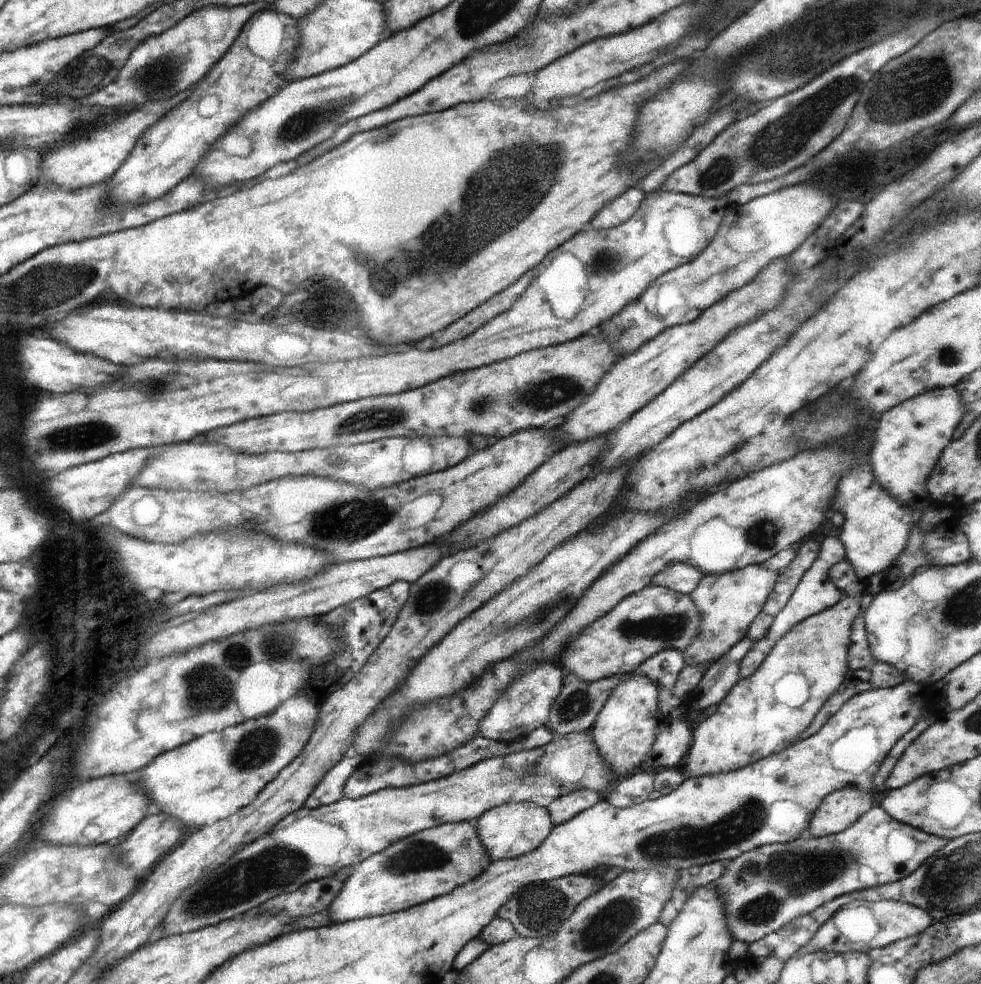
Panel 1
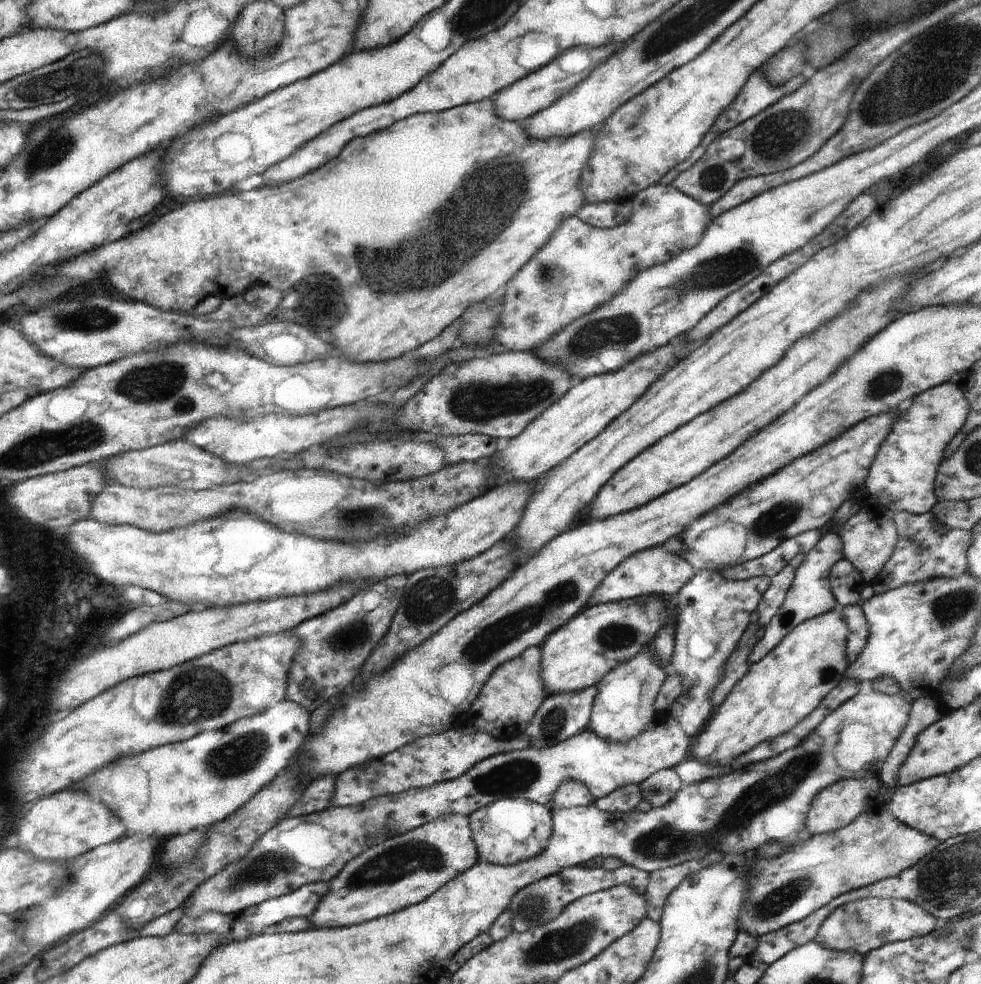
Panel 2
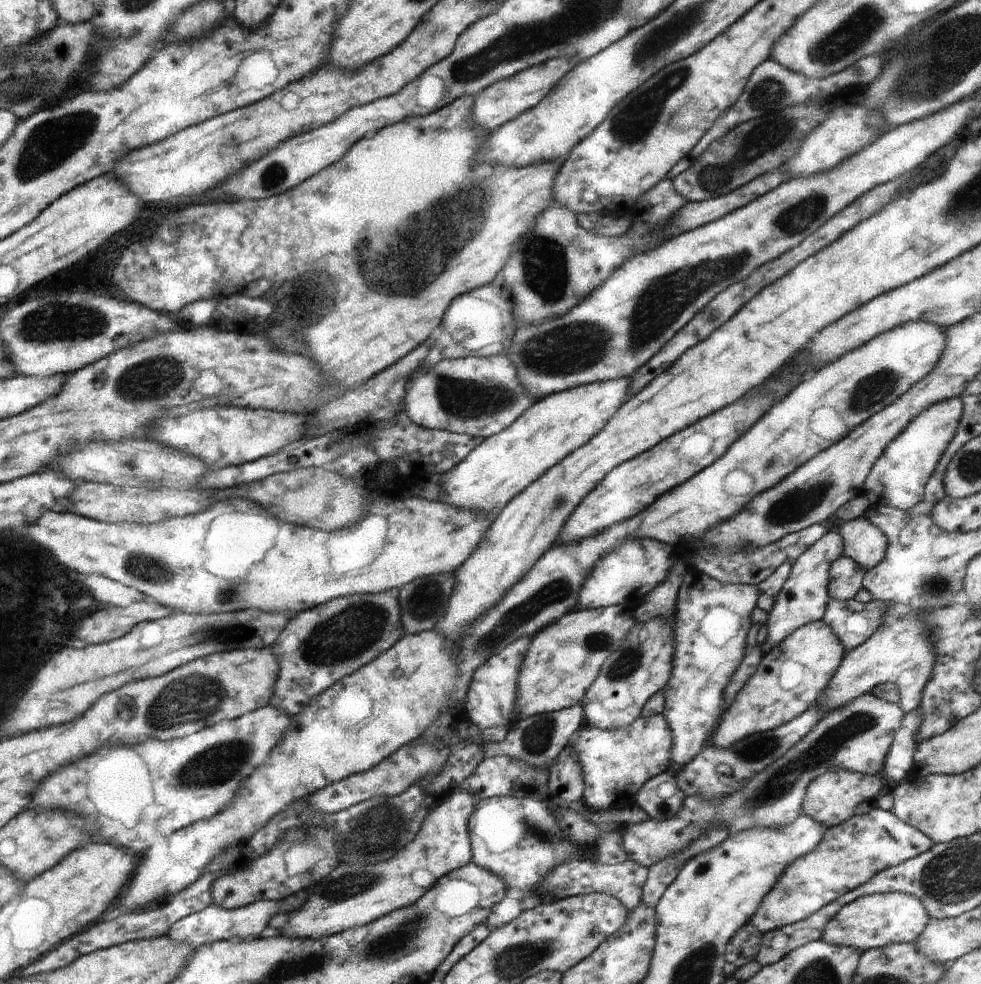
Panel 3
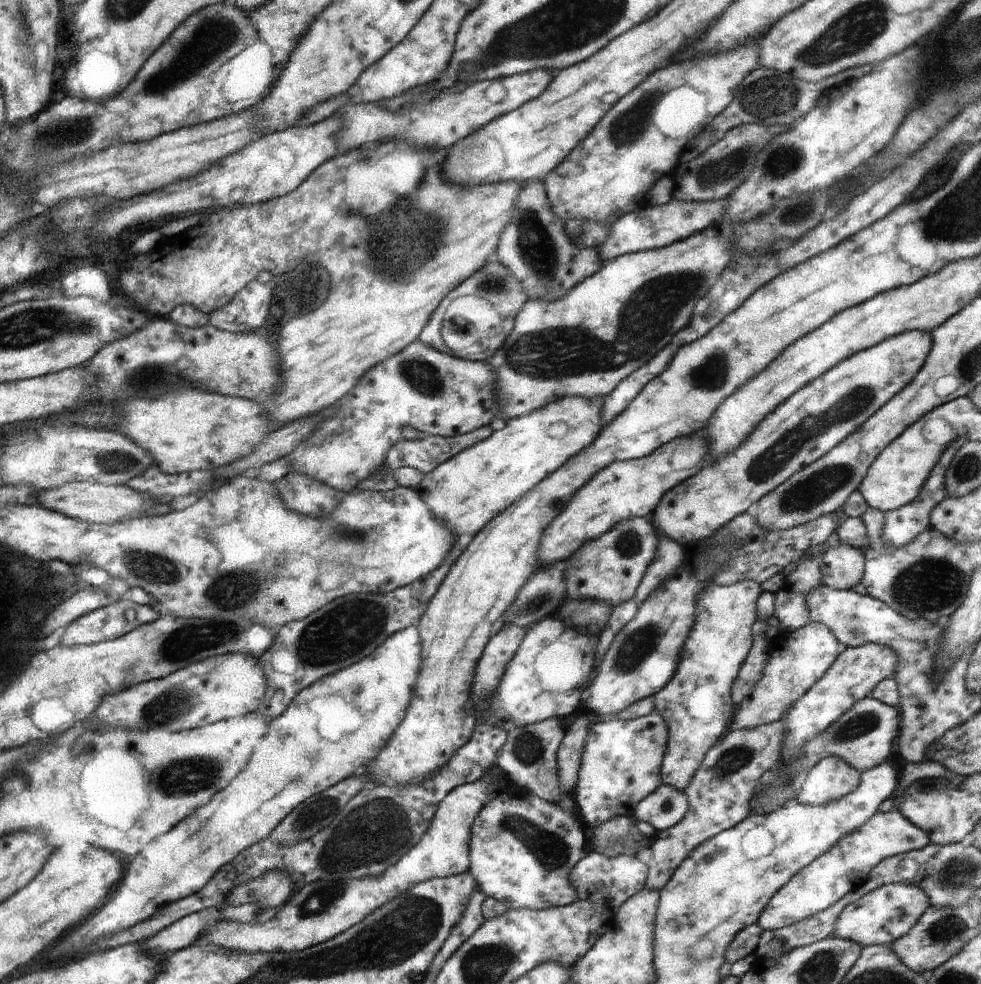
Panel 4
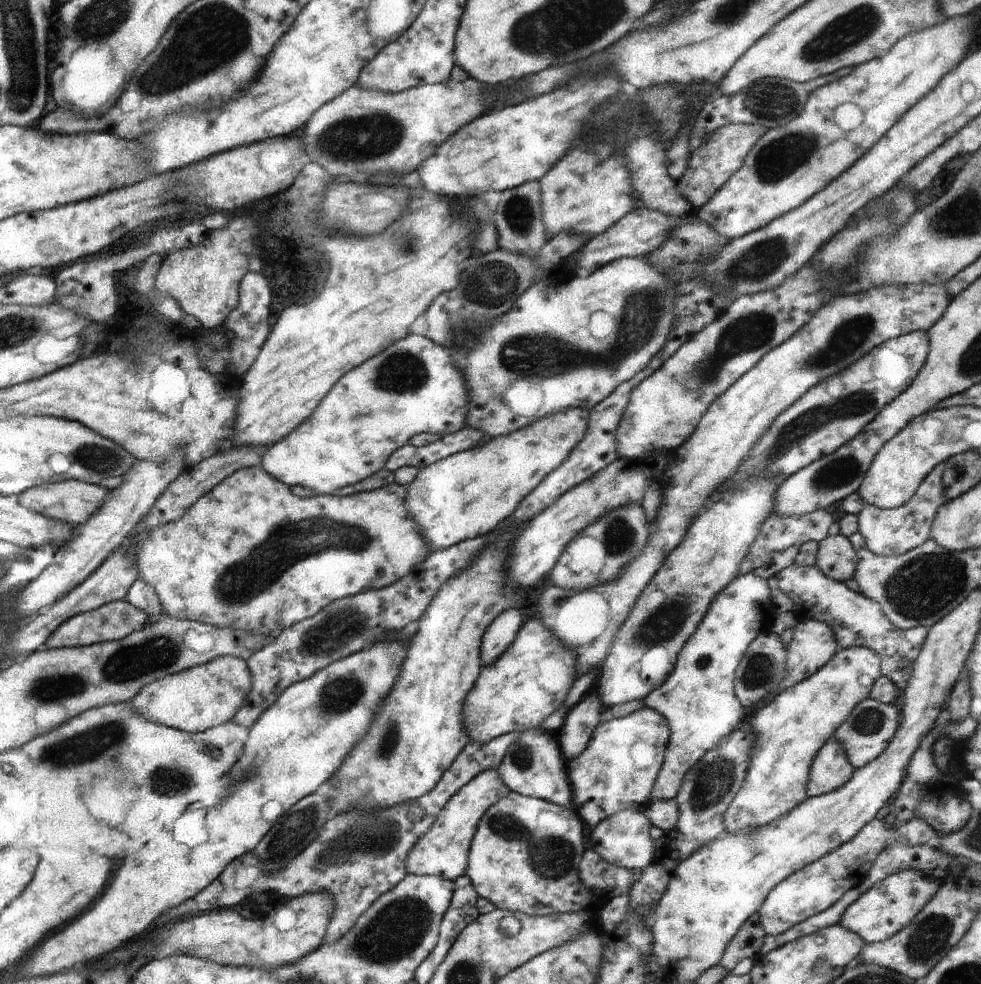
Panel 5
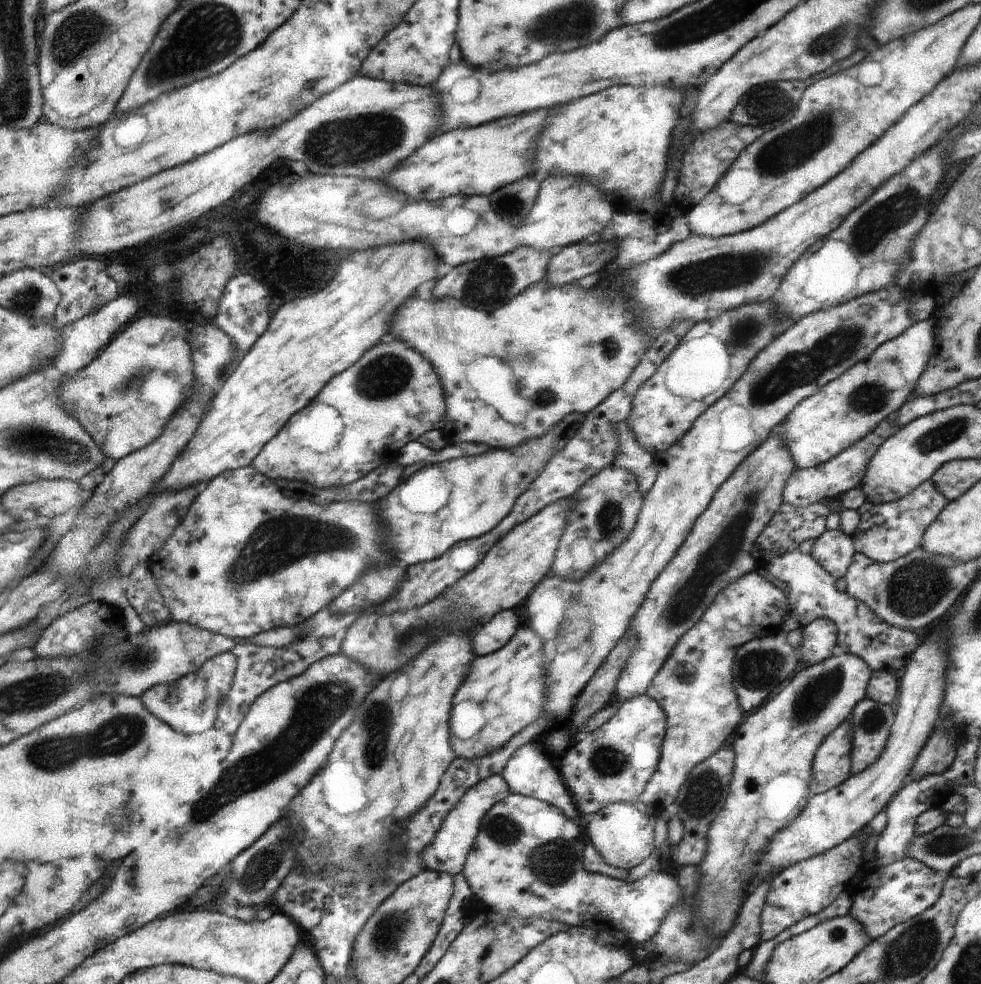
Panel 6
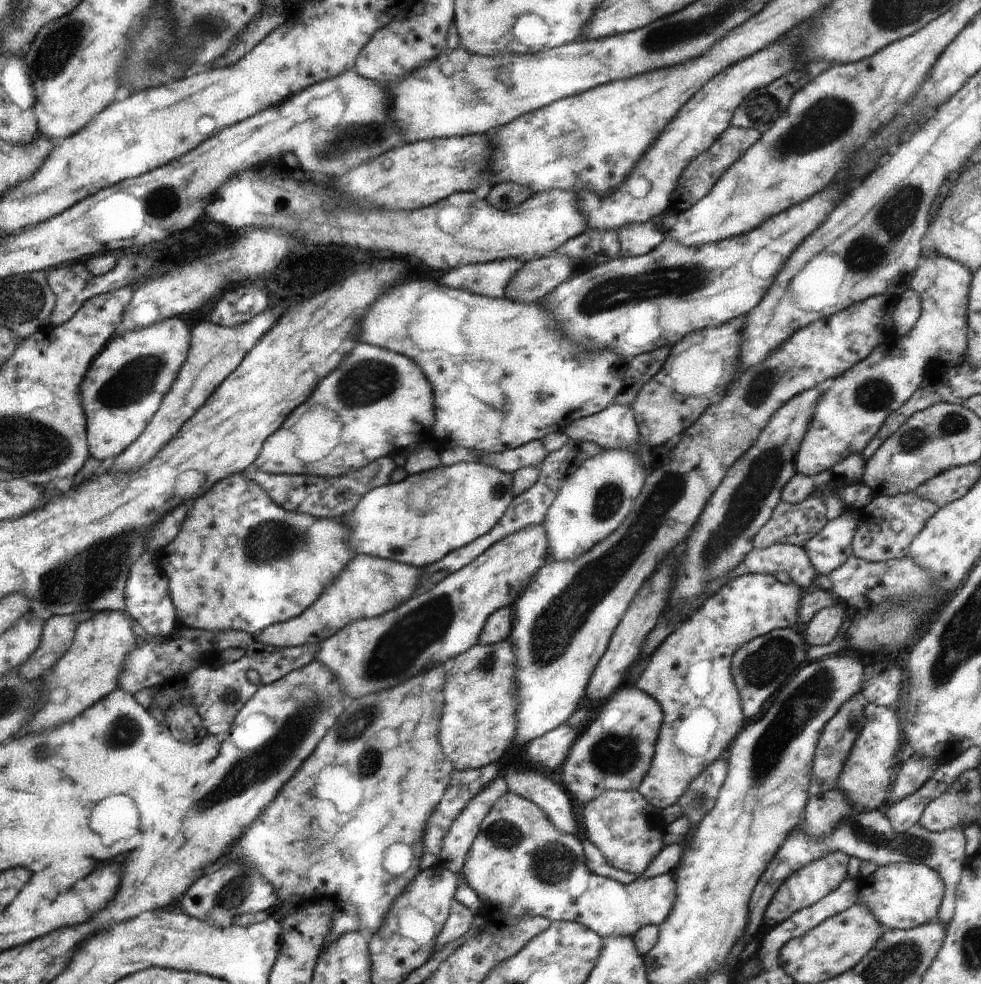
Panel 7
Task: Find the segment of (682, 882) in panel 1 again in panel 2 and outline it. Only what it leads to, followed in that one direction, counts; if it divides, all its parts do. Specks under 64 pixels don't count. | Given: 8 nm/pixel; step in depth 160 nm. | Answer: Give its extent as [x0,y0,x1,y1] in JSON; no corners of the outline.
[644,851,723,923]

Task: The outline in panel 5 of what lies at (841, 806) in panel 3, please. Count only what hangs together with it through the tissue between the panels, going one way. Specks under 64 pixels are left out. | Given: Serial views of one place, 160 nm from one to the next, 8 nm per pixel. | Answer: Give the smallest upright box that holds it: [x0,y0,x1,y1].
[807,738,854,797]

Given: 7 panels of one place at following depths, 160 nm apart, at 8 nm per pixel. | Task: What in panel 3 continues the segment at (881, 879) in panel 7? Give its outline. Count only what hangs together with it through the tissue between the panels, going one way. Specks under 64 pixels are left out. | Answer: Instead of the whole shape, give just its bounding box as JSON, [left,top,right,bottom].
[821,891,928,952]

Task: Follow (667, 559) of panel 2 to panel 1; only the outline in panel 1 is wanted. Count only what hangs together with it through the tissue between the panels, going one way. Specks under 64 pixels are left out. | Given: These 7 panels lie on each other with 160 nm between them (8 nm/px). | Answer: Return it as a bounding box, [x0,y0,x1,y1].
[652,563,704,595]

